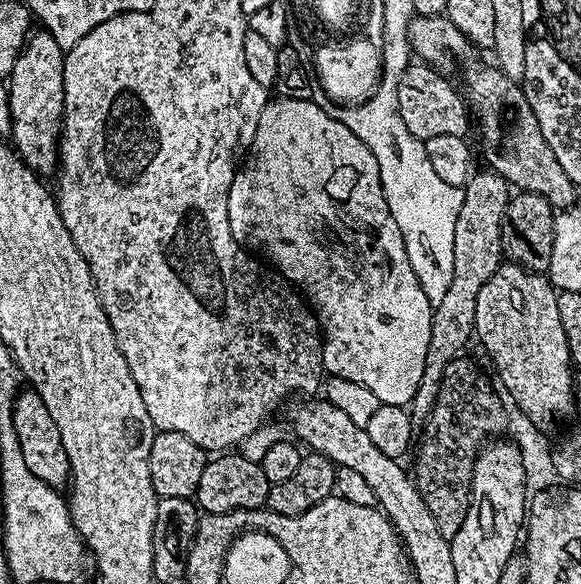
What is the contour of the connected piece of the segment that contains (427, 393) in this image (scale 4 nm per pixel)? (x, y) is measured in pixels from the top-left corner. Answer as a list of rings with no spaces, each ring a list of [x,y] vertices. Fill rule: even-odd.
[[[490,169],[476,170],[467,180],[463,188],[461,213],[457,213],[457,221],[453,229],[453,282],[445,293],[444,300],[434,304],[431,312],[431,332],[429,333],[429,349],[425,353],[425,373],[421,373],[421,385],[417,385],[417,393],[409,404],[411,422],[415,425],[426,424],[431,416],[433,405],[437,401],[437,393],[441,389],[441,381],[445,377],[445,365],[449,361],[460,358],[467,347],[467,342],[472,342],[475,334],[475,314],[477,313],[477,293],[481,293],[481,285],[497,273],[497,269],[504,262],[501,249],[501,221],[505,217],[507,203],[511,200],[512,192],[506,179],[502,179],[497,172]]]

